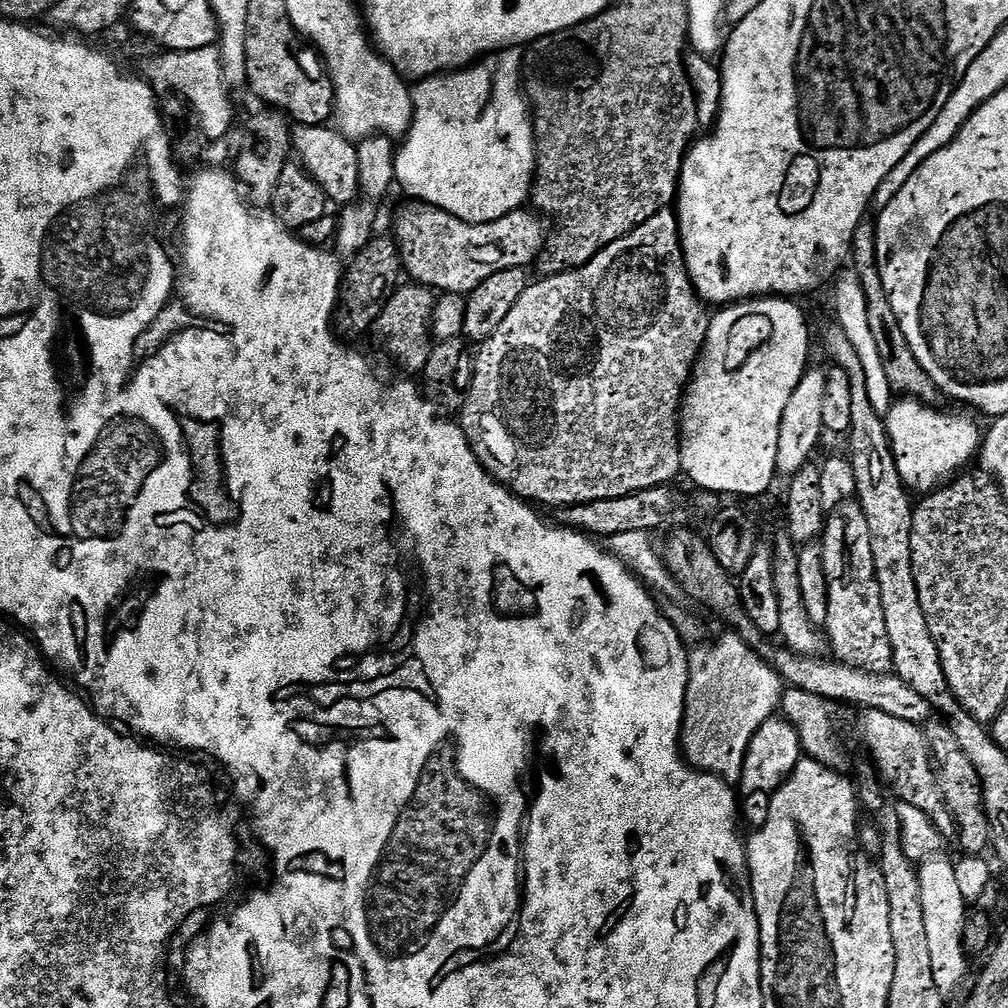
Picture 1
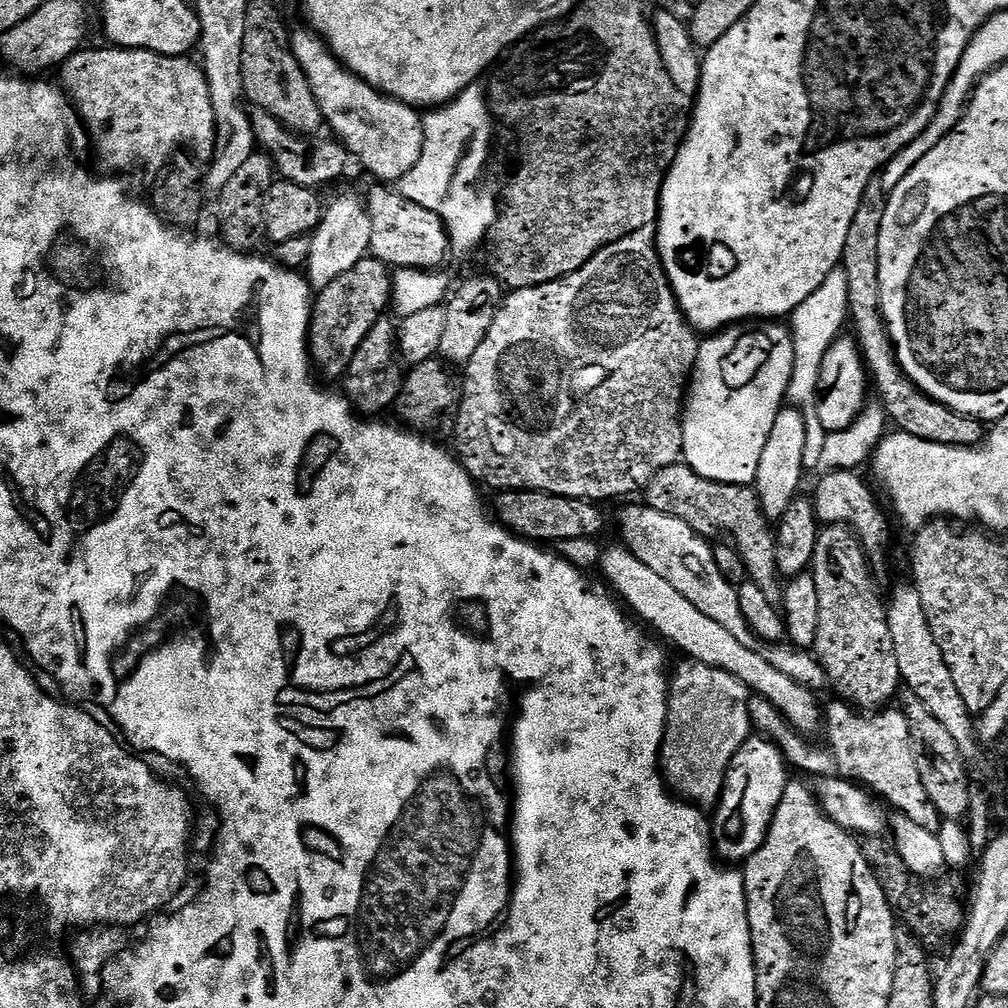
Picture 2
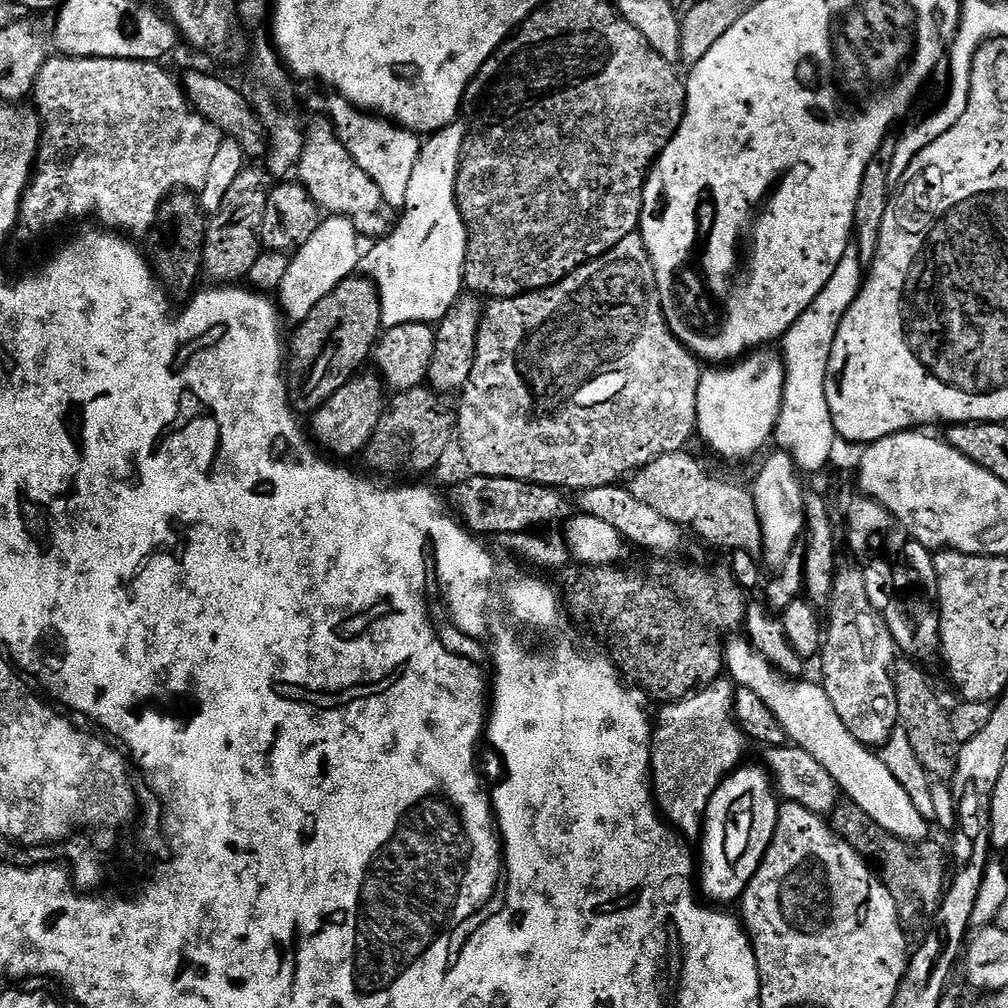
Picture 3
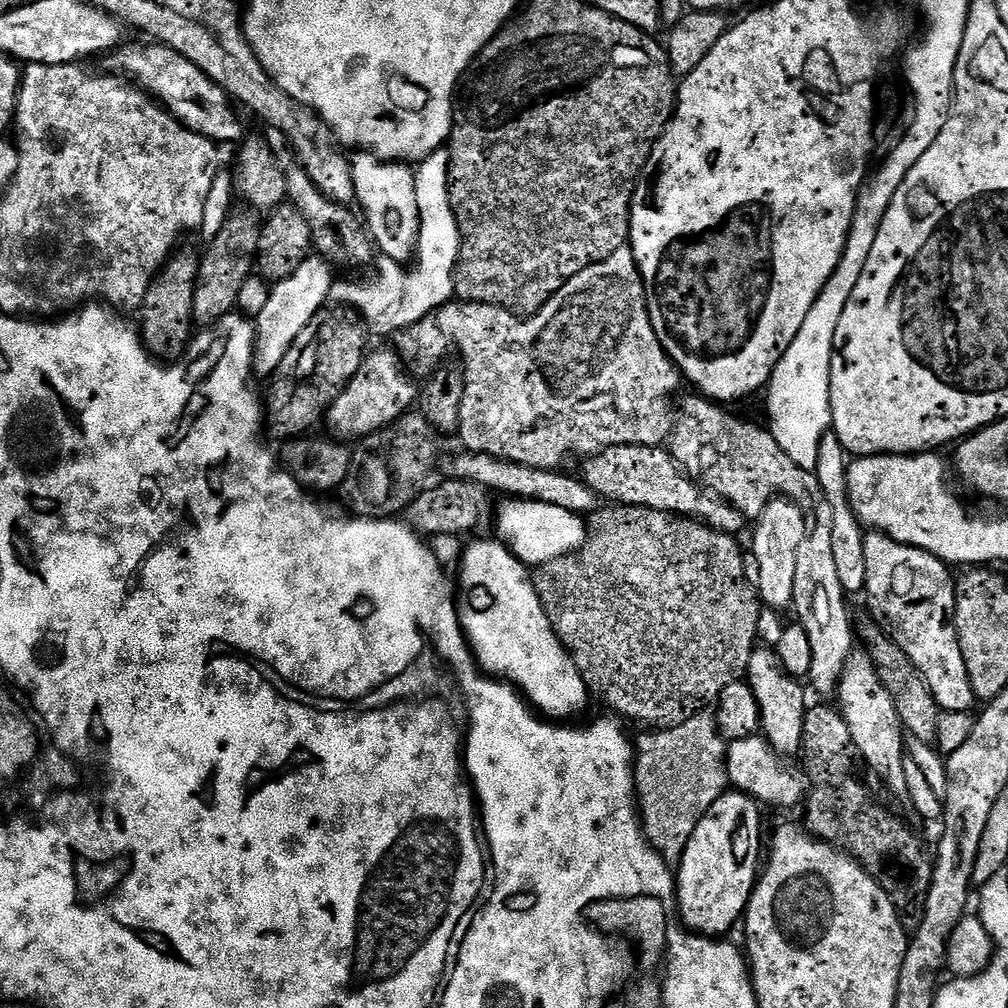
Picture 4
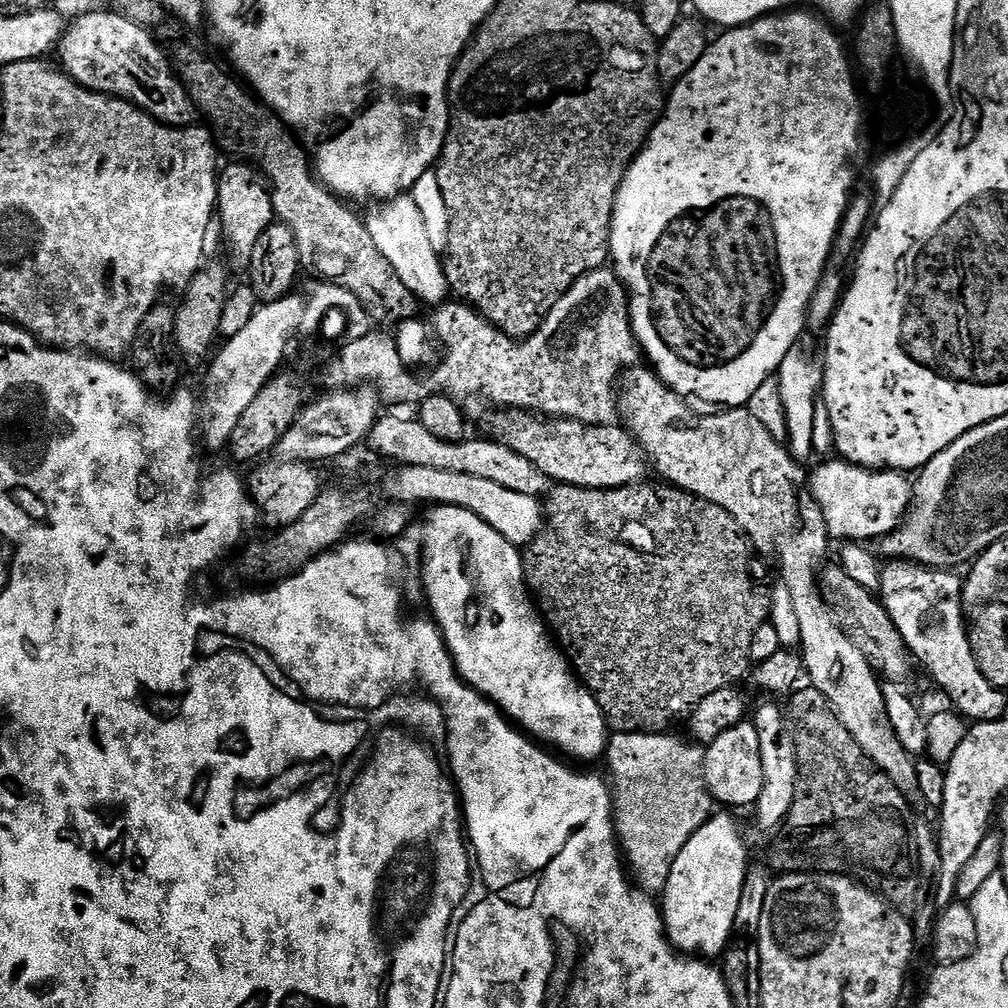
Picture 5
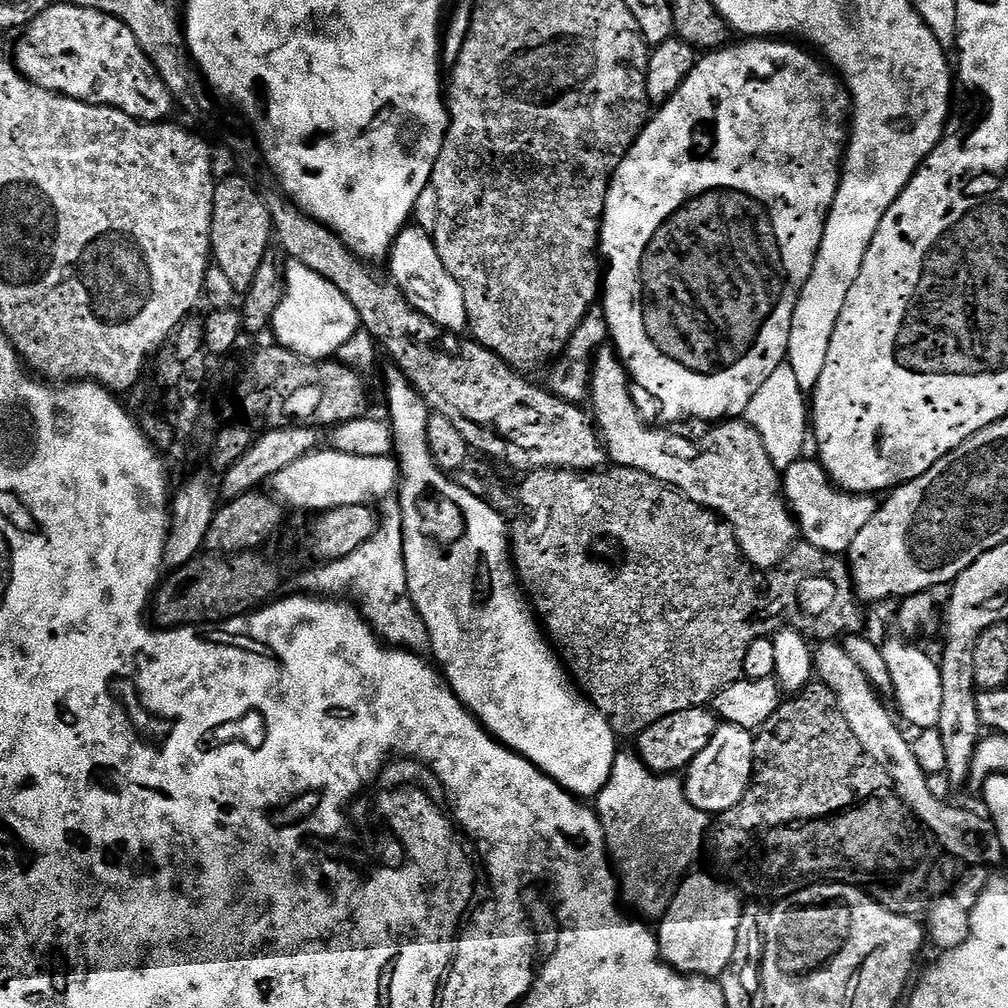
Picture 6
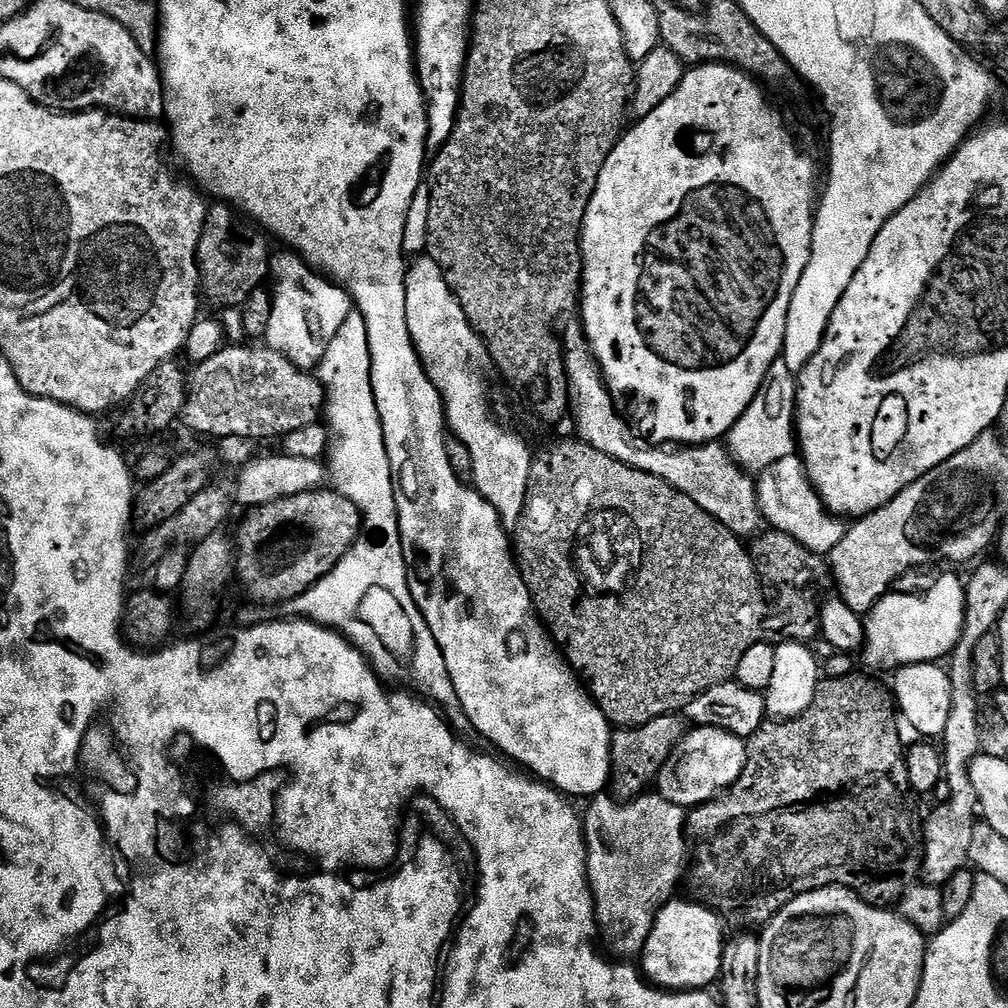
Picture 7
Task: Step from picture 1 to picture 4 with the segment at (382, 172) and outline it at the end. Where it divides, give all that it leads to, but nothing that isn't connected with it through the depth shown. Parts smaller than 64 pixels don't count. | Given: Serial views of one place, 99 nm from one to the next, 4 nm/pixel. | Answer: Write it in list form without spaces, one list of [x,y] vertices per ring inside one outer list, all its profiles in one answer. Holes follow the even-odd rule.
[[[309,258],[290,274],[290,278],[275,281],[268,293],[266,307],[262,314],[254,318],[256,329],[256,354],[254,372],[257,377],[271,378],[278,370],[282,358],[286,358],[286,350],[294,346],[294,338],[306,330],[306,322],[310,322],[319,313],[322,306],[329,303],[334,283],[333,265],[323,258]]]

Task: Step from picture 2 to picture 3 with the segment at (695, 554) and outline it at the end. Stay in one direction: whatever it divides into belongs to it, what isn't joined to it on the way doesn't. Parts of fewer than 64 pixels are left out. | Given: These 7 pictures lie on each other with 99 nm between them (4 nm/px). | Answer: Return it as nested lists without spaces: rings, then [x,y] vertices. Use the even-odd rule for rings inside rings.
[[[612,484],[602,488],[588,488],[577,496],[580,497],[576,504],[583,515],[602,518],[602,522],[614,526],[614,530],[618,530],[618,534],[629,545],[637,544],[656,556],[672,556],[684,544],[685,529],[670,522],[670,518],[662,518],[662,514],[658,514],[658,510],[653,510],[651,506],[646,506],[646,502],[638,502],[629,487]]]

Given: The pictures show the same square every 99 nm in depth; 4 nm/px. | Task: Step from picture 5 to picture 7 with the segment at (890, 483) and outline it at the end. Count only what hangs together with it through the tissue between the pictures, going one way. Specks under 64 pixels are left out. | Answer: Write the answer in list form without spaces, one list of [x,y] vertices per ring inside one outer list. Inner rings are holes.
[[[799,455],[778,458],[774,466],[759,473],[756,480],[756,493],[760,503],[761,517],[767,523],[769,520],[768,524],[773,529],[785,532],[810,551],[831,554],[834,546],[842,542],[846,531],[845,521],[837,518],[824,507],[824,503],[820,501],[820,495],[816,492],[816,487],[810,482],[803,459]]]

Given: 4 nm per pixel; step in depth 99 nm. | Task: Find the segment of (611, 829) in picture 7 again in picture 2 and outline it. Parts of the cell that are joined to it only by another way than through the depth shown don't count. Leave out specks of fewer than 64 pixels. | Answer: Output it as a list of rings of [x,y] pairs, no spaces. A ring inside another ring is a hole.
[[[687,658],[681,659],[676,676],[671,677],[668,693],[668,724],[664,727],[664,745],[660,748],[660,770],[671,791],[697,806],[715,805],[724,793],[724,779],[732,767],[734,754],[753,735],[750,689],[734,674],[711,668]]]

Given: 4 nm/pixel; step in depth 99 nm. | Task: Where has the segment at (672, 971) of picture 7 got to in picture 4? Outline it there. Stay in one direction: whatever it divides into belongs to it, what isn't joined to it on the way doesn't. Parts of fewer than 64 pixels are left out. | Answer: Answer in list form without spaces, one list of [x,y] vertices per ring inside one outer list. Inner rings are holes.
[[[735,790],[725,791],[724,795],[718,798],[718,802],[714,802],[714,806],[710,806],[710,810],[706,810],[706,814],[702,818],[702,822],[698,822],[698,830],[694,830],[694,834],[690,838],[690,842],[684,845],[684,852],[678,861],[678,867],[675,869],[676,877],[676,906],[681,924],[690,932],[695,932],[701,936],[710,936],[713,938],[723,937],[724,932],[728,932],[732,927],[741,923],[742,917],[748,907],[748,900],[752,897],[752,889],[755,888],[758,879],[758,873],[762,868],[762,852],[760,856],[760,831],[764,828],[764,820],[760,817],[762,811],[761,805],[753,800],[751,796],[747,796],[744,792]]]

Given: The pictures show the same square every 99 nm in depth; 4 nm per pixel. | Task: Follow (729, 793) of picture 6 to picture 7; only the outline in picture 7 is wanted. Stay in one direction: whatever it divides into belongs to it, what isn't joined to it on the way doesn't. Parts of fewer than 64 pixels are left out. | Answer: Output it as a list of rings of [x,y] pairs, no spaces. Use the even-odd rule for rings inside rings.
[[[693,727],[672,749],[670,758],[666,758],[655,776],[654,788],[666,802],[691,810],[716,799],[731,784],[738,782],[747,761],[748,746],[741,737],[717,728]]]

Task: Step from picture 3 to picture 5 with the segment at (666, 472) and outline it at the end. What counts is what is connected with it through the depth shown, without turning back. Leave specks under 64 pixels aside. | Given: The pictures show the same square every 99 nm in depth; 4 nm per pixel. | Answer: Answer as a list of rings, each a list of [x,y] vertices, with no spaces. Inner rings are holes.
[[[500,410],[495,414],[496,417],[492,420],[491,435],[499,440],[501,444],[508,445],[513,448],[518,454],[522,454],[522,458],[530,458],[530,462],[534,462],[534,466],[538,466],[538,470],[542,470],[542,474],[548,476],[549,481],[556,484],[573,484],[579,488],[621,488],[627,484],[638,484],[645,479],[644,464],[646,468],[646,457],[644,449],[641,448],[635,436],[631,432],[625,430],[623,427],[616,424],[583,424],[581,420],[565,420],[563,418],[545,418],[543,415],[531,416],[531,411],[528,410]]]

